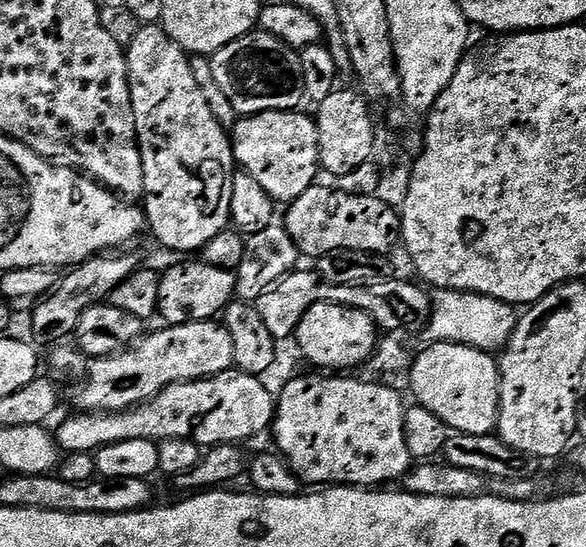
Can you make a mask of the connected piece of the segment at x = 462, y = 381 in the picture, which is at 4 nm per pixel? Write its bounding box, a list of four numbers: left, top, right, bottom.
[409,344,499,436]

